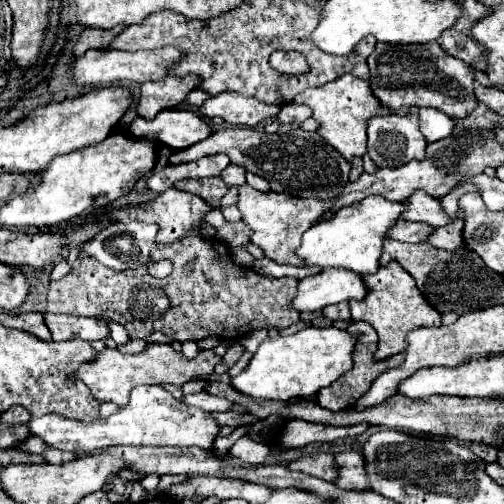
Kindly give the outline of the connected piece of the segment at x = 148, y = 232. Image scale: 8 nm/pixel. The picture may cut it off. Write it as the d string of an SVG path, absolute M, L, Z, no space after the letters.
M129 220L129 222L115 222L109 228L101 230L95 238L91 238L89 242L83 244L83 248L77 248L71 252L71 256L67 258L67 262L73 262L77 258L77 252L85 252L87 256L93 256L95 260L99 260L101 264L105 264L107 268L113 270L131 270L131 268L139 268L151 262L151 250L157 246L155 244L155 236L157 236L159 228L157 224L149 224L143 220Z

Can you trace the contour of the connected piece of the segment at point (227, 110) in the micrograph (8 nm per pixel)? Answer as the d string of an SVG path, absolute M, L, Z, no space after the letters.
M219 92L209 96L201 104L199 112L207 118L219 116L233 126L255 126L265 118L275 118L279 114L279 106L263 104L255 98L241 96L239 92Z

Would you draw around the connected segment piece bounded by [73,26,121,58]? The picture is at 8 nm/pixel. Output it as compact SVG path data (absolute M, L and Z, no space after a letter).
M85 28L83 34L79 36L77 44L73 46L73 56L79 58L83 56L87 50L91 48L105 48L109 46L109 42L121 32L121 28L113 28L113 30L93 30L93 28Z

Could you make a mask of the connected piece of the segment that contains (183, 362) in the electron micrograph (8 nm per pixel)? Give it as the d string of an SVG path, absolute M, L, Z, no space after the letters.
M149 344L141 354L123 354L117 348L105 348L97 352L93 362L85 362L79 366L79 372L73 372L69 380L83 380L93 398L99 402L115 402L117 406L127 404L131 388L139 384L177 384L189 382L195 376L209 376L213 374L215 364L219 364L221 358L215 356L211 350L201 350L193 360L187 360L183 354L177 354L169 344Z

